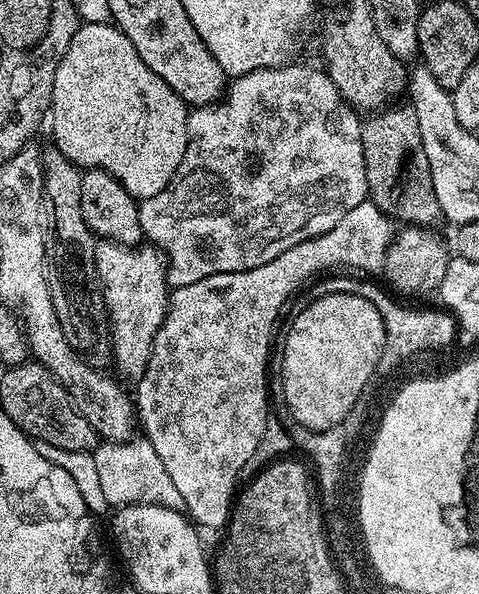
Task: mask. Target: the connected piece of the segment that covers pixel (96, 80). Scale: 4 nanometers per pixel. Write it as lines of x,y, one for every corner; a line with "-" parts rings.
112,22
81,23
56,67
50,109
54,147
81,170
97,168
110,174
138,202
162,194
182,166
188,145
189,111
182,98
142,62
133,43

